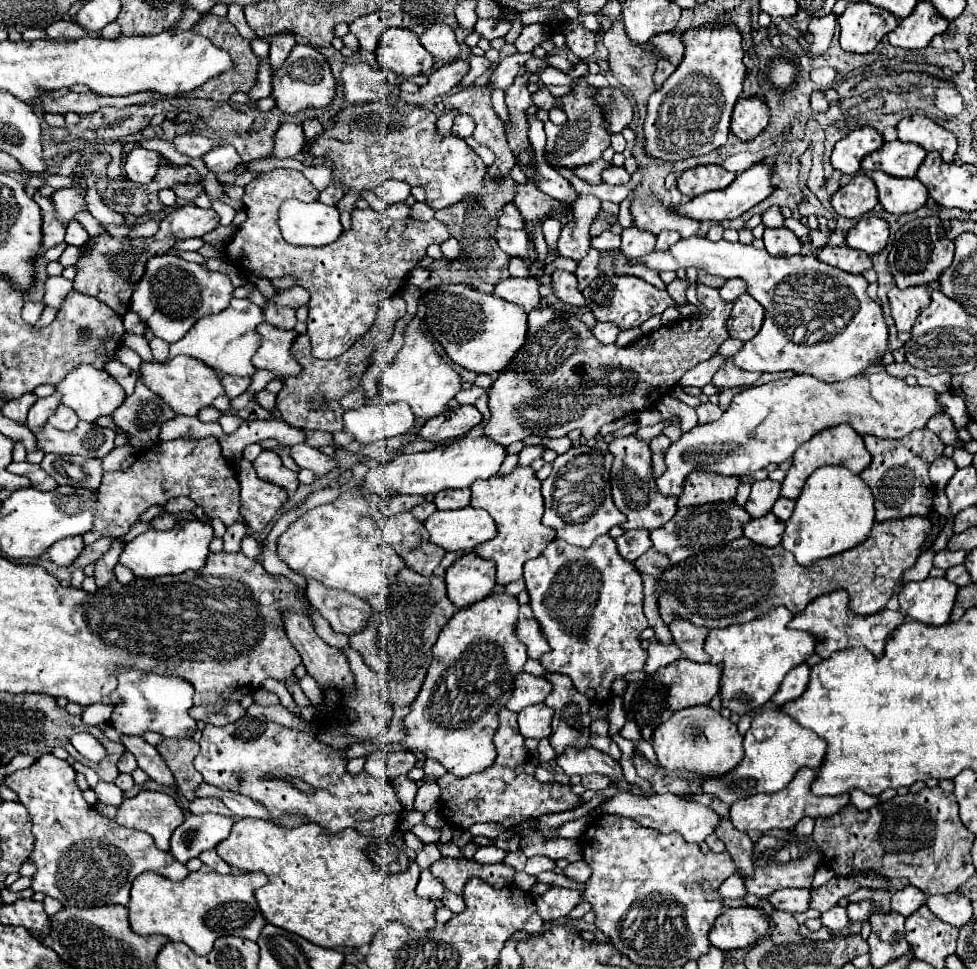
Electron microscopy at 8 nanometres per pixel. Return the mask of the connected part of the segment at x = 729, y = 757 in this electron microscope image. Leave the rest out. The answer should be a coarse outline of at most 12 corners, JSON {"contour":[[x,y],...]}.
{"contour":[[711,706],[675,712],[653,734],[667,770],[725,776],[743,736]]}

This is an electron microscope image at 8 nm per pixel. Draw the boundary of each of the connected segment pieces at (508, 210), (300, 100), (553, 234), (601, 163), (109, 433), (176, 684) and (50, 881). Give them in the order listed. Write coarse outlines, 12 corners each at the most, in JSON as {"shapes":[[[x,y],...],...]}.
{"shapes":[[[507,202],[497,216],[505,228],[523,228],[521,212]],[[297,44],[273,74],[275,108],[297,114],[335,98],[323,54]],[[547,220],[543,236],[547,252],[555,252],[557,258],[559,230],[557,220]],[[603,158],[577,166],[577,178],[601,184],[601,170],[611,166]],[[79,422],[71,432],[45,424],[33,432],[45,454],[103,458],[115,430]],[[129,670],[111,726],[191,738],[193,686]],[[53,754],[5,784],[31,814],[31,888],[127,906],[187,866],[89,806]]]}

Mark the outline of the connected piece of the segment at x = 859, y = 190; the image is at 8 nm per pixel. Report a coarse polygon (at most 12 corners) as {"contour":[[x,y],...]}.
{"contour":[[861,172],[831,196],[839,216],[873,210],[877,188]]}

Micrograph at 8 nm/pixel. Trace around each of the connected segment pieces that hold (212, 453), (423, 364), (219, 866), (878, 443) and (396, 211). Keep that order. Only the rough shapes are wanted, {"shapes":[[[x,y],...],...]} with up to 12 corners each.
{"shapes":[[[215,436],[157,442],[105,472],[83,536],[125,536],[151,506],[187,496],[243,522],[239,480]],[[413,316],[381,370],[381,402],[433,418],[461,390]],[[215,850],[201,852],[199,860],[219,874],[229,874],[231,866]],[[927,428],[865,436],[861,472],[875,520],[933,514],[927,470],[943,452]],[[405,202],[390,205],[385,211],[391,220],[410,217]]]}

